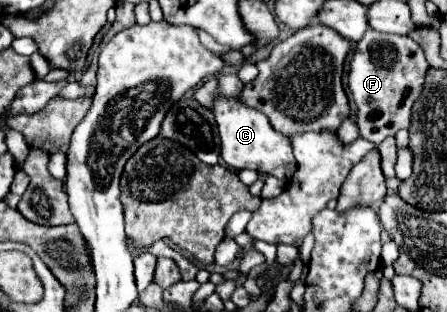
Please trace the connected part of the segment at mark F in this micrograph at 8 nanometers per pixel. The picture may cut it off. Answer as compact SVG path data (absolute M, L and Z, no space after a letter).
M374 29L366 31L362 41L356 43L348 75L348 87L358 107L358 127L364 139L378 145L386 137L396 135L396 131L410 127L412 105L424 91L424 77L428 69L430 65L424 51L410 37L380 33Z

